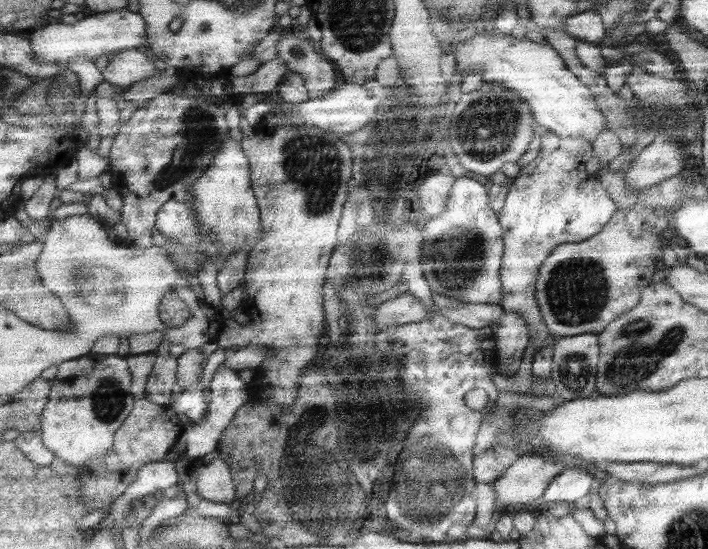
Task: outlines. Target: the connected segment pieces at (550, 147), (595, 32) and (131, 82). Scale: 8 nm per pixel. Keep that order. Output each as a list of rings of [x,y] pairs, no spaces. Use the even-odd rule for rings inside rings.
[[[545,130],[539,140],[539,154],[529,162],[529,166],[519,170],[505,208],[501,210],[501,226],[505,228],[505,258],[501,270],[505,286],[503,310],[525,320],[529,326],[529,340],[535,350],[557,340],[549,334],[537,306],[535,284],[539,268],[545,258],[557,250],[557,246],[583,242],[595,236],[617,212],[615,202],[609,198],[595,174],[585,174],[585,162],[591,160],[591,152],[591,142],[585,138],[559,138],[557,134]]]
[[[595,10],[581,12],[565,22],[565,34],[575,38],[581,44],[597,44],[605,42],[605,26],[601,16]]]
[[[125,50],[125,52],[113,56],[107,70],[103,70],[103,78],[109,84],[121,86],[123,90],[131,88],[139,82],[151,80],[157,74],[159,74],[159,68],[153,62],[153,58],[149,58],[147,54],[137,52],[137,50]]]

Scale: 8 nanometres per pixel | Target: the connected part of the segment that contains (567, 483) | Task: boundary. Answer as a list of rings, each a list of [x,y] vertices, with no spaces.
[[[567,466],[557,478],[553,478],[553,482],[549,484],[549,488],[543,492],[543,496],[541,496],[543,508],[551,506],[555,502],[575,504],[577,498],[587,496],[593,488],[595,488],[595,480],[587,472],[587,468],[579,470],[579,468]]]

